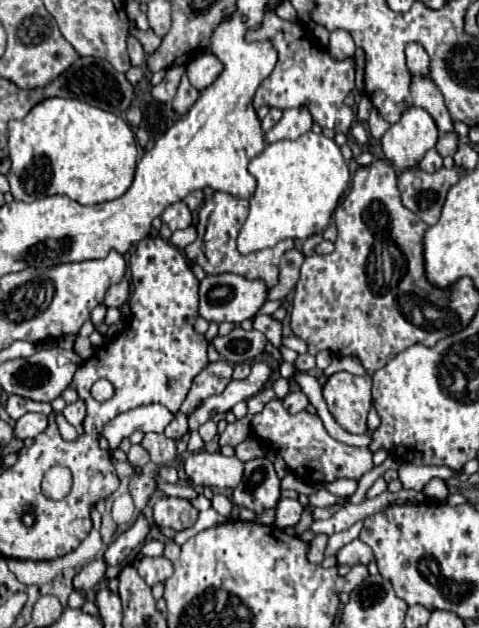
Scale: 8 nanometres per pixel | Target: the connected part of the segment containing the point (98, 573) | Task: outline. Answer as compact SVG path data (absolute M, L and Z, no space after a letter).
M100 557L100 559L94 559L90 563L86 563L82 567L82 571L76 575L74 579L74 589L92 589L96 585L100 585L104 581L104 573L106 573L106 561Z

